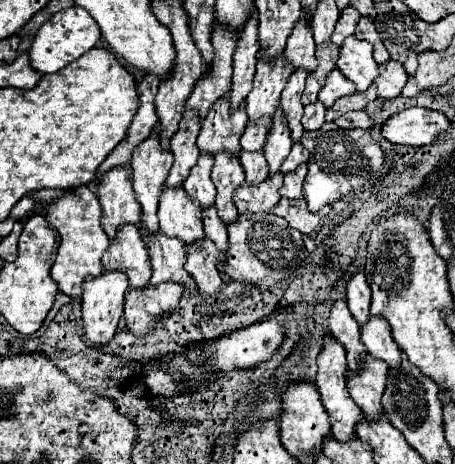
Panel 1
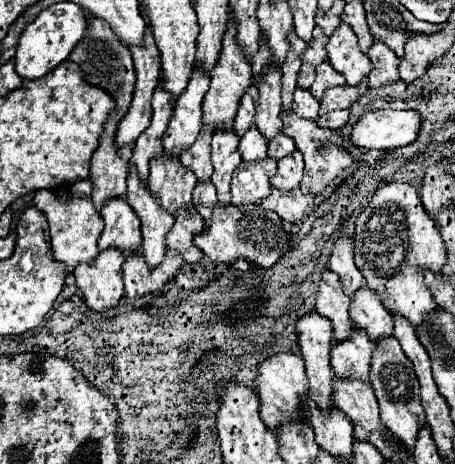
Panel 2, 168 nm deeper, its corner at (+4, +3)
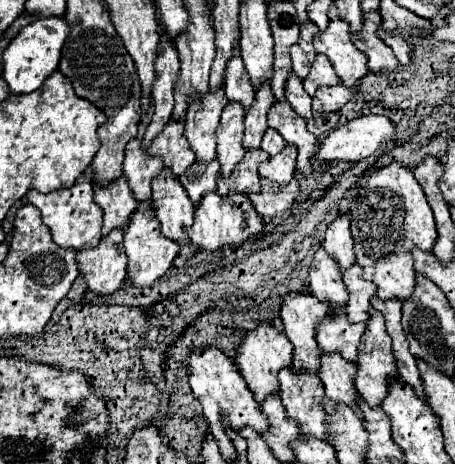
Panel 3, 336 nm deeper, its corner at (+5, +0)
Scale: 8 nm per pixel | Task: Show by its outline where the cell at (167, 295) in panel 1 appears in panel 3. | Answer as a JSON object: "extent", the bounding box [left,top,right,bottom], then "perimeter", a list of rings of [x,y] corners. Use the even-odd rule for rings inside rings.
{"extent":[124,204,180,286],"perimeter":[[[138,204],[124,230],[124,250],[128,256],[128,280],[134,286],[152,286],[172,266],[172,260],[178,256],[180,246],[174,240],[162,236],[152,208],[144,208],[144,204]]]}

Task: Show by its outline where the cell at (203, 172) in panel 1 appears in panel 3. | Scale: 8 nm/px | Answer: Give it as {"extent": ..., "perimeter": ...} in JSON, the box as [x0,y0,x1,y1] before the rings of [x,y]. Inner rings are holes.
{"extent":[186,86,226,162],"perimeter":[[[224,86],[220,92],[208,92],[208,96],[200,96],[200,100],[188,104],[186,138],[200,162],[210,162],[216,156],[216,128],[226,104]]]}

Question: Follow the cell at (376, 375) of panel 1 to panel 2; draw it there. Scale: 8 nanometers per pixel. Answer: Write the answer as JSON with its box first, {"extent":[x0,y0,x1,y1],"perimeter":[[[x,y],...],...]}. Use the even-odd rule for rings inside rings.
{"extent":[331,327,377,383],"perimeter":[[[353,327],[353,333],[347,341],[335,343],[331,349],[331,367],[337,377],[345,379],[359,379],[369,383],[369,369],[371,369],[371,355],[377,345],[369,341],[369,337]]]}

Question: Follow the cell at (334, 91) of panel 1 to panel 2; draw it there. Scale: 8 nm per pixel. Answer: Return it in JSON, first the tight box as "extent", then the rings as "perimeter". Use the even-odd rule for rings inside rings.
{"extent":[309,61,345,101],"perimeter":[[[325,61],[325,63],[321,63],[321,65],[317,67],[317,77],[315,77],[315,83],[311,85],[309,91],[313,93],[315,99],[321,101],[325,89],[337,87],[337,85],[345,85],[345,77],[341,77],[341,73],[337,73],[337,71]]]}

